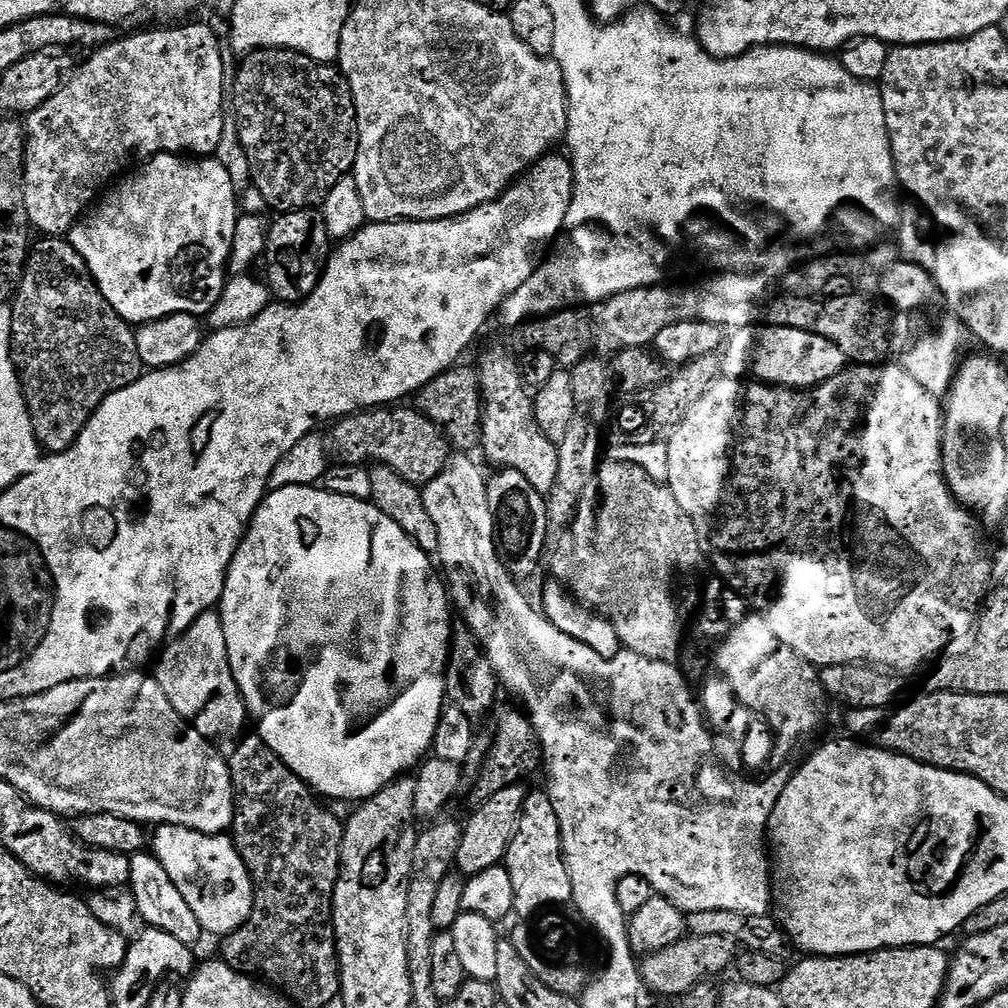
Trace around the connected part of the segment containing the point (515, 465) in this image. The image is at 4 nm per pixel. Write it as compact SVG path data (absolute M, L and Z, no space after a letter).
M488 348L480 356L478 375L484 397L484 416L480 420L480 448L497 469L513 468L518 474L526 474L526 482L534 490L547 494L558 475L556 445L538 430L538 418L534 418L533 397L520 376L517 357L504 348Z

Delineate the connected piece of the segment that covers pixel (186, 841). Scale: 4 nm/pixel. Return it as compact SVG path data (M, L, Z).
M162 824L150 836L150 852L158 862L162 862L162 870L170 874L170 882L178 886L178 894L186 898L186 906L194 910L194 918L198 918L201 929L205 933L213 932L217 938L223 938L228 933L241 928L250 918L252 909L252 879L238 854L236 845L228 834L211 836L198 830L190 830L186 826Z

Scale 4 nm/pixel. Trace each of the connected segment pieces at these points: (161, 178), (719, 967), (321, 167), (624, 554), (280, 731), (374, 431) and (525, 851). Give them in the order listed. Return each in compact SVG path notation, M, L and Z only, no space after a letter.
M164 152L161 156L153 156L152 159L143 161L135 170L129 171L123 178L117 179L99 197L95 207L77 220L66 234L66 239L74 246L74 250L78 250L78 254L82 254L98 290L106 298L106 302L110 302L110 306L114 306L114 310L127 324L133 326L149 324L166 318L170 314L190 314L197 318L204 318L218 302L225 286L226 269L230 258L231 242L234 241L237 217L238 191L231 184L225 166L220 165L215 158L185 158L180 154Z
M710 934L707 938L685 935L683 940L674 942L674 946L666 946L666 950L647 953L639 961L640 977L643 987L656 996L687 997L697 986L705 983L708 976L716 976L733 967L738 955L738 946L730 938L722 938L718 934Z
M262 48L258 52L247 53L239 61L236 80L230 89L230 116L236 120L238 138L242 150L246 152L246 158L249 159L251 187L257 188L262 194L265 205L269 209L276 208L277 213L297 211L299 208L319 209L323 205L326 194L330 194L330 190L334 190L334 186L338 186L341 178L349 175L356 167L360 135L358 134L354 98L344 73L340 71L339 67L332 64L321 64L319 60L310 58L301 52L291 52L288 48Z
M605 459L590 478L576 516L557 540L551 579L564 585L578 603L608 620L627 651L669 662L681 655L690 621L702 604L700 571L704 564L706 568L706 553L690 514L678 506L678 498L674 498L667 483L650 478L642 466Z
M286 486L285 488L273 488L265 495L264 501L256 508L256 513L248 523L248 529L244 531L244 536L240 539L240 545L236 548L236 553L232 559L232 565L228 567L228 576L224 580L224 593L220 595L218 611L222 630L226 630L226 650L230 658L230 670L238 682L238 690L244 699L244 707L247 715L256 719L258 734L282 758L282 762L291 770L294 775L300 777L309 788L315 790L321 797L329 796L332 800L356 800L363 802L376 792L383 790L386 785L393 780L411 773L429 755L432 747L432 739L438 730L438 718L442 710L446 707L446 693L444 691L444 673L448 671L448 650L450 647L450 619L448 620L448 608L450 612L450 593L445 581L439 575L432 576L432 564L429 553L424 552L415 542L386 514L377 510L375 504L367 500L359 500L354 497L342 497L338 494L325 492L320 486Z
M377 406L335 421L331 425L330 448L335 455L336 452L340 455L339 459L345 464L383 466L406 478L406 482L423 486L442 474L442 470L450 459L450 445L444 436L444 431L434 422L430 422L430 418L426 418L415 407L400 407L404 406Z
M529 791L524 797L522 814L518 822L518 830L510 842L508 852L505 854L503 867L510 874L510 883L514 885L514 912L517 917L528 918L531 912L539 908L549 906L564 906L572 899L572 887L570 886L570 874L564 861L564 847L560 841L560 827L558 826L558 814L554 814L554 806L550 802L547 791Z

